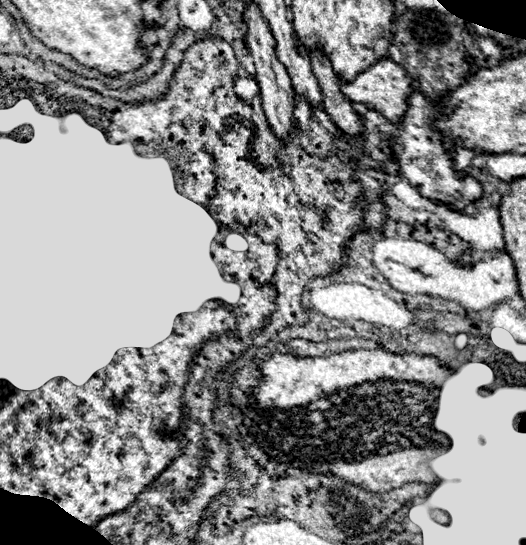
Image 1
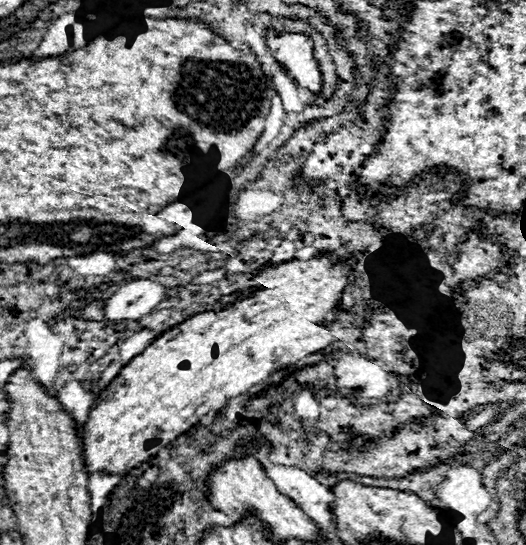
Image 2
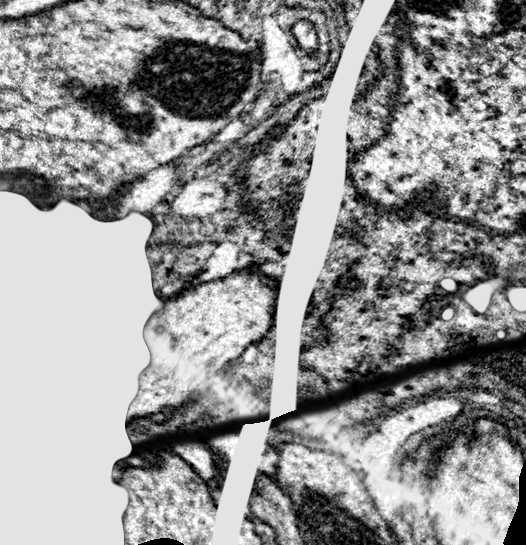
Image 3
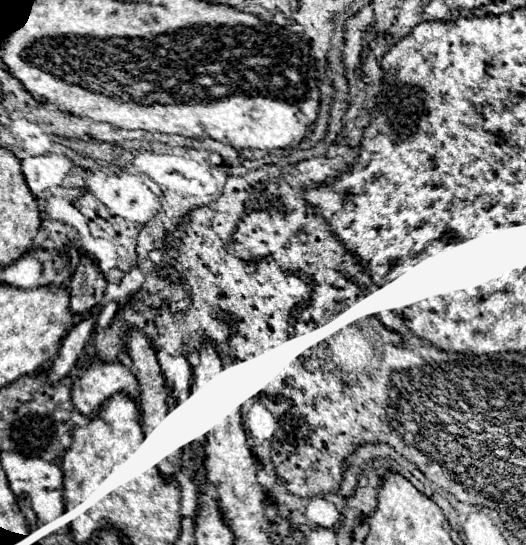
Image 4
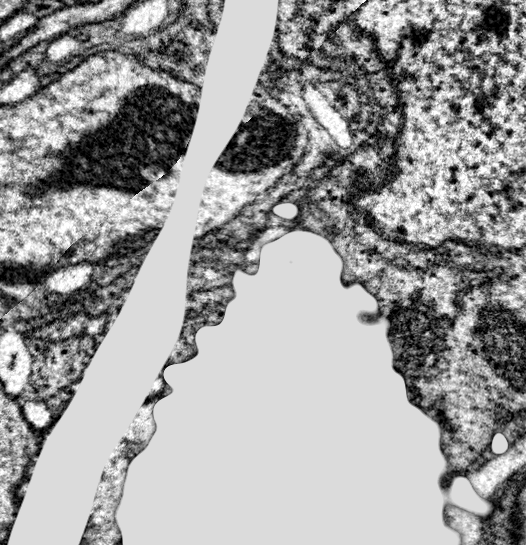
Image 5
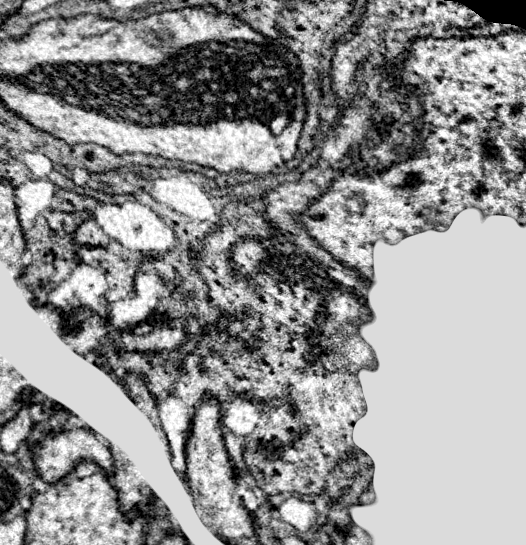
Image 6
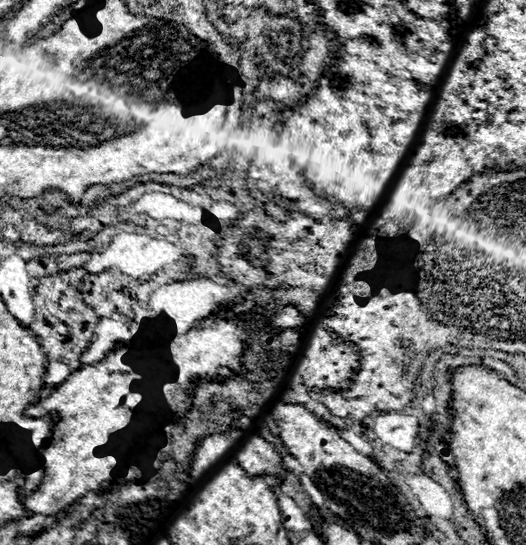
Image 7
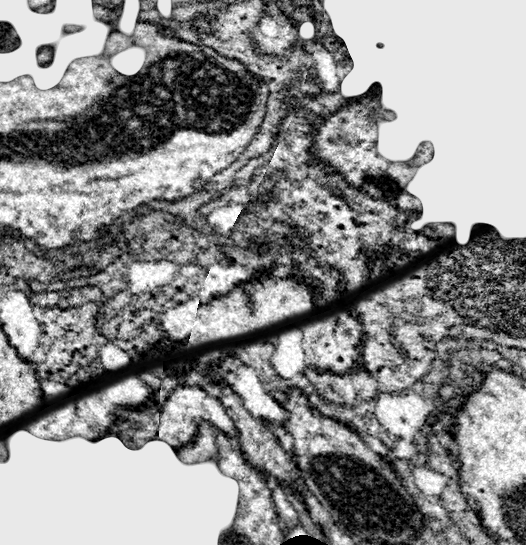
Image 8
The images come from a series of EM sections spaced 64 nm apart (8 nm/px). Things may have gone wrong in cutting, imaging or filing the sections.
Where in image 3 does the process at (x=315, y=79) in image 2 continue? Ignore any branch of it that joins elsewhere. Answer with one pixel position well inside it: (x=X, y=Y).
(x=305, y=31)

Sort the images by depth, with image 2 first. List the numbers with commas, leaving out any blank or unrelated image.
2, 3, 5, 8, 7, 6, 4, 1

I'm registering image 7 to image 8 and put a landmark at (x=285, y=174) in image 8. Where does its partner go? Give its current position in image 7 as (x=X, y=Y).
(x=292, y=201)

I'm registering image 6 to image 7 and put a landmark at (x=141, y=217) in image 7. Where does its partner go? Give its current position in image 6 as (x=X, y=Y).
(x=169, y=200)

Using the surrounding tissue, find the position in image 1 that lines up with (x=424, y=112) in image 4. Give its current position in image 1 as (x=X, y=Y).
(x=116, y=411)

